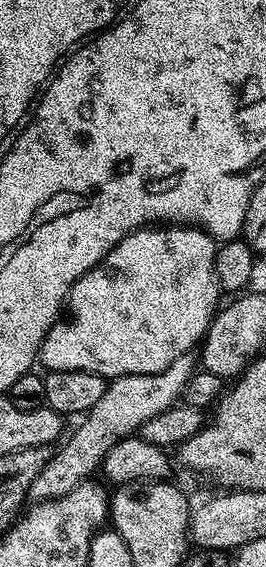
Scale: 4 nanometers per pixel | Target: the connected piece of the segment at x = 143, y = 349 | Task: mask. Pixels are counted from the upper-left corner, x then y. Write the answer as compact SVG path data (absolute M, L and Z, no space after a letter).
M148 225L134 231L132 235L125 236L99 264L85 272L71 287L69 296L71 320L68 323L63 323L64 321L56 322L55 326L49 329L49 333L43 339L42 347L39 348L38 362L40 364L44 363L44 368L47 371L88 371L89 373L102 375L108 380L115 379L119 375L152 375L153 373L161 373L169 364L177 361L177 357L188 354L192 350L191 346L194 343L196 346L202 340L203 336L207 334L211 320L217 314L217 308L220 306L219 295L221 296L221 288L215 274L216 250L216 240L208 232L194 225Z

